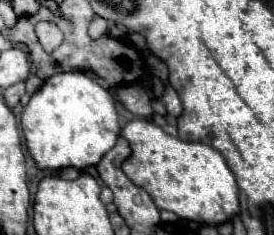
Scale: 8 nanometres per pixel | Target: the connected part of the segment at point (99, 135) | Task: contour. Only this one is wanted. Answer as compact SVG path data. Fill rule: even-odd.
M62 72L50 76L24 106L20 122L22 122L28 154L32 156L32 160L40 170L52 170L52 172L60 172L62 168L86 170L88 166L96 166L100 158L116 144L120 132L116 106L110 92L82 72Z

